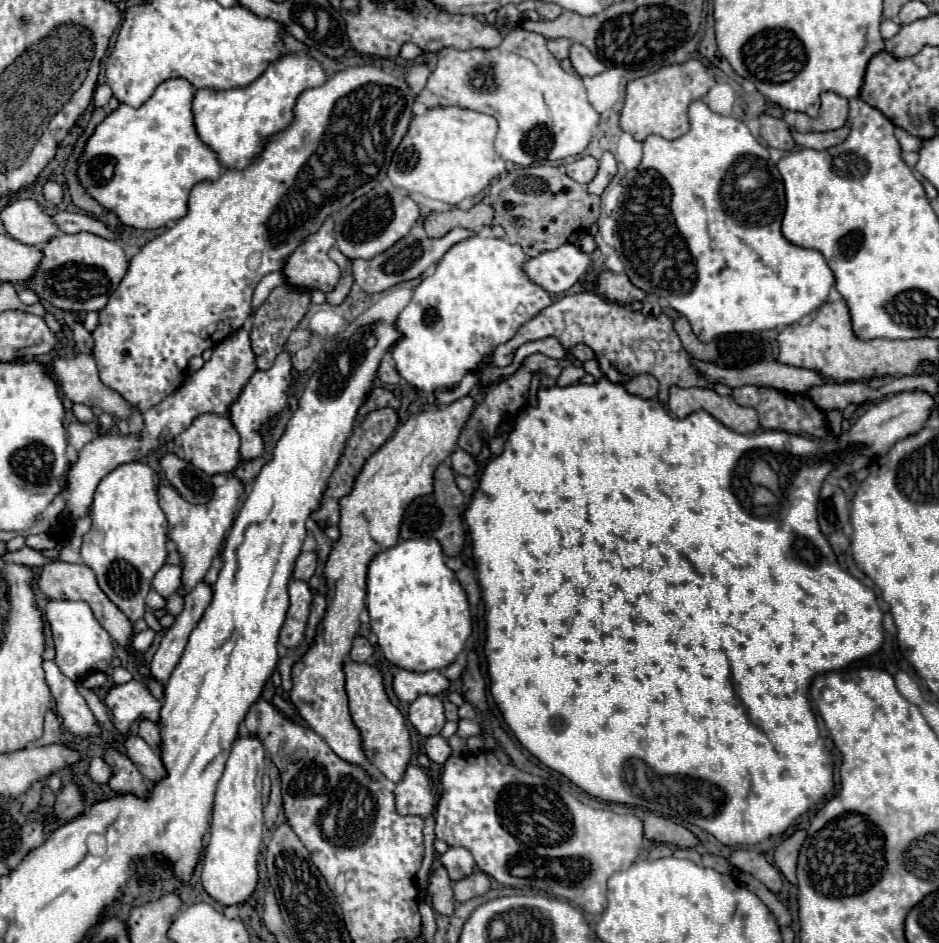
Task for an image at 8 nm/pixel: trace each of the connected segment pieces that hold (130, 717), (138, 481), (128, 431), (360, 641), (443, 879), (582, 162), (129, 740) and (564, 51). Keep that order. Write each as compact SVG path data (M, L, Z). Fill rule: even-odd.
M128 681L124 685L114 685L104 697L106 707L114 715L114 727L126 735L130 723L140 719L150 719L158 723L160 701L150 697L148 689L140 681Z
M132 461L108 473L94 495L92 527L84 535L82 561L96 573L96 581L106 597L136 623L144 617L144 599L150 591L152 577L166 563L168 521L158 505L154 469L148 463ZM130 563L132 567L122 567Z
M134 409L134 413L132 413L130 419L118 421L118 431L122 435L140 435L142 429L144 429L144 421L142 421L140 411L136 411L136 409Z
M356 637L352 643L352 651L350 651L350 659L356 663L364 663L370 655L374 653L372 645L368 643L366 637Z
M436 867L430 873L428 879L428 887L426 887L430 899L432 899L432 907L434 911L442 913L442 915L450 915L454 911L454 895L452 895L452 881L446 873L444 867Z
M580 157L566 165L566 175L582 185L590 183L596 171L598 171L598 161L594 157Z
M128 735L124 741L124 747L126 747L126 755L138 767L138 771L146 781L148 779L158 781L160 777L164 777L164 767L158 753L142 737Z
M548 39L546 45L548 45L550 53L552 53L556 59L564 59L564 57L568 57L568 49L570 49L572 41L570 41L570 39Z

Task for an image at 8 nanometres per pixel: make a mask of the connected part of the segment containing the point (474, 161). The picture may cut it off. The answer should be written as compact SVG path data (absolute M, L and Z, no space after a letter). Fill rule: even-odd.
M432 107L424 115L412 117L402 143L394 151L388 177L396 187L458 205L466 197L484 191L506 169L496 153L498 133L500 125L490 115L462 107Z

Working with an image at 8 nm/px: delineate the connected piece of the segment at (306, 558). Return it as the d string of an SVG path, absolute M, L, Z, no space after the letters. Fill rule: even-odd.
M300 553L294 565L294 579L308 581L316 571L316 553Z

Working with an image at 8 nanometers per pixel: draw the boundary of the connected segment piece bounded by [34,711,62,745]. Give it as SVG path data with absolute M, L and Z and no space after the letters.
M48 711L46 713L46 721L44 721L44 735L34 745L52 745L52 743L58 743L60 741L60 733L62 733L60 719L52 711Z

